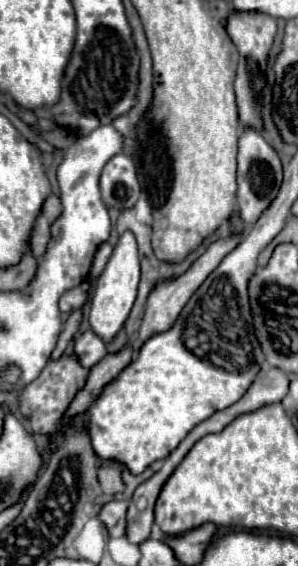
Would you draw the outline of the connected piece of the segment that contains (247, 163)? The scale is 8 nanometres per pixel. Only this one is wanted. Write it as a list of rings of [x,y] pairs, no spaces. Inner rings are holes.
[[[244,129],[240,135],[238,147],[238,207],[240,217],[246,225],[254,225],[260,215],[270,207],[270,201],[276,199],[282,185],[282,161],[278,153],[266,143],[266,139],[254,129]]]

